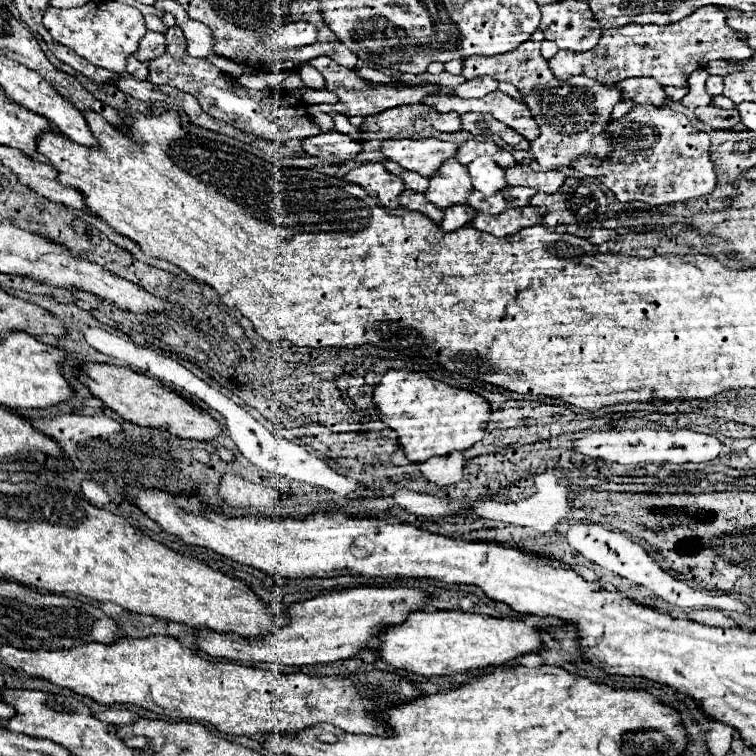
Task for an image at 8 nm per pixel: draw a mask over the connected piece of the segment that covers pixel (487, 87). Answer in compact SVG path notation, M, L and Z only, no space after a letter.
M474 78L474 80L466 80L460 86L450 88L452 94L460 96L460 98L482 98L494 90L498 90L498 80L494 78Z

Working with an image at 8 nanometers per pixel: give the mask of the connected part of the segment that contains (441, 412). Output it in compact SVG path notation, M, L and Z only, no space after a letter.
M388 370L374 390L374 404L380 410L380 420L398 432L398 444L410 462L426 462L432 456L472 448L482 440L490 418L490 404L482 396L452 388L424 372Z

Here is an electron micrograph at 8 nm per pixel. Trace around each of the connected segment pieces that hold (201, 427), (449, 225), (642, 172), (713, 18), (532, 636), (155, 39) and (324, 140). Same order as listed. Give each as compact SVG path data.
M86 362L80 368L78 380L90 388L92 396L104 402L110 410L114 410L124 420L138 424L142 428L158 428L166 430L172 436L178 438L190 438L190 440L212 440L220 432L220 424L198 406L192 406L176 392L162 388L162 382L144 374L136 374L130 368L110 366L110 364L98 364L98 362Z
M468 204L464 206L452 206L450 210L444 212L444 222L440 224L440 228L444 232L452 232L458 230L460 226L466 226L468 222L472 222L472 216L476 216L476 210Z
M632 106L626 116L612 120L606 132L612 138L610 156L600 160L584 154L570 168L602 180L620 202L646 202L650 206L676 204L702 198L716 188L708 134L690 130L690 120L672 108Z
M704 6L684 18L682 22L670 26L656 24L626 24L620 28L604 30L598 46L588 52L568 52L560 50L550 60L550 70L556 78L566 80L570 76L588 76L600 84L616 84L626 78L652 76L662 86L686 86L688 76L694 70L704 68L710 60L738 58L738 62L748 60L752 50L744 44L726 24L726 14L718 6Z
M416 610L408 614L400 626L388 626L378 640L380 646L376 650L386 664L420 676L448 676L458 672L488 670L542 648L542 632L526 626L522 620L450 610Z
M146 32L146 36L142 38L140 42L140 50L136 54L136 58L140 62L148 62L160 54L164 54L166 50L166 40L164 40L164 34L158 34L158 32Z
M336 130L322 132L318 136L302 140L302 148L310 156L318 156L330 164L342 164L348 160L354 160L358 152L362 152L362 144L352 140L346 134L340 134Z

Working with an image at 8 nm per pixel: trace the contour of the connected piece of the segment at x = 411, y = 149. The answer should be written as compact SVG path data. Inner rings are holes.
M424 138L424 140L384 140L382 142L382 154L388 160L400 164L406 170L418 172L420 176L426 176L426 178L430 178L432 174L436 174L436 170L440 170L440 166L448 158L454 158L456 150L458 150L458 144L442 142L442 140L434 140L434 138Z

